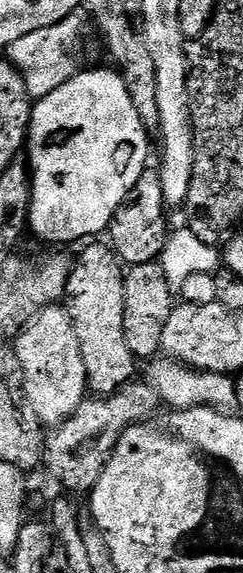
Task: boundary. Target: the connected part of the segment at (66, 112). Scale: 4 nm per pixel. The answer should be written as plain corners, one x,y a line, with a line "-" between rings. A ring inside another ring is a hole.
83,68
64,87
56,87
52,95
37,98
30,110
30,136
24,146
25,152
30,152
28,229
47,246
70,247
66,245
73,241
85,242
97,238
94,237
97,233
105,234
120,203
124,203
128,191
136,187
136,179
148,168
151,134
132,104
132,95
128,95
121,73
117,68
109,68

